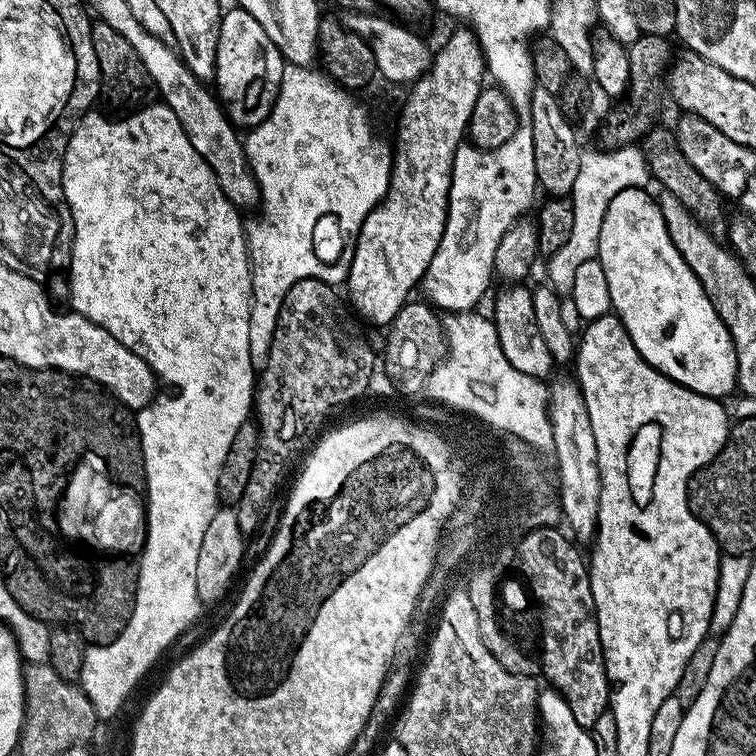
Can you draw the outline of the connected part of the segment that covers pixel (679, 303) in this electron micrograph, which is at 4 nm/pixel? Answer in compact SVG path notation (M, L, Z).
M643 187L622 190L610 202L604 215L596 254L602 270L606 270L606 282L610 282L612 312L620 317L620 322L630 334L638 354L642 354L642 358L650 366L698 394L725 398L724 396L730 395L732 391L735 393L738 388L736 347L732 345L722 318L718 318L718 310L714 310L694 270L686 266L674 242L670 242L666 222L662 222L659 203L653 197L651 200L646 193L648 192Z

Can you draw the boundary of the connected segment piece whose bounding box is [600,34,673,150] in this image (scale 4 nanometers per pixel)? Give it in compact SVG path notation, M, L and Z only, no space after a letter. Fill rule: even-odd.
M641 34L639 38L637 38L636 41L634 41L632 44L627 45L627 51L628 51L628 58L629 58L629 84L628 84L628 90L626 93L626 98L621 99L619 103L617 103L615 106L617 106L616 109L613 110L612 116L616 121L608 120L605 122L604 125L601 126L600 128L600 140L605 149L611 150L611 149L616 149L620 147L620 145L631 145L633 141L636 139L635 136L640 136L640 138L645 137L648 132L650 132L653 129L654 124L652 124L652 119L655 118L656 115L659 114L660 112L660 92L662 96L662 85L665 83L666 80L666 73L670 67L670 59L668 60L668 51L671 50L672 48L672 43L673 41L669 39L669 37L666 36L646 36Z

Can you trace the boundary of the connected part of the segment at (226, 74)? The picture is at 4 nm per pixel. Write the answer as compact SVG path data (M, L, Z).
M239 6L228 8L223 13L217 42L214 92L228 119L237 129L257 128L272 113L285 63L278 46L270 42L270 34L262 30L254 14Z

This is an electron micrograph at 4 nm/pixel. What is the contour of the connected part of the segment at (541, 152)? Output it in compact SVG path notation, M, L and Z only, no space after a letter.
M537 86L533 90L533 101L530 104L530 118L534 134L534 170L536 183L548 191L549 197L571 197L572 187L577 181L582 144L576 141L573 121L567 120L560 109L557 93Z

